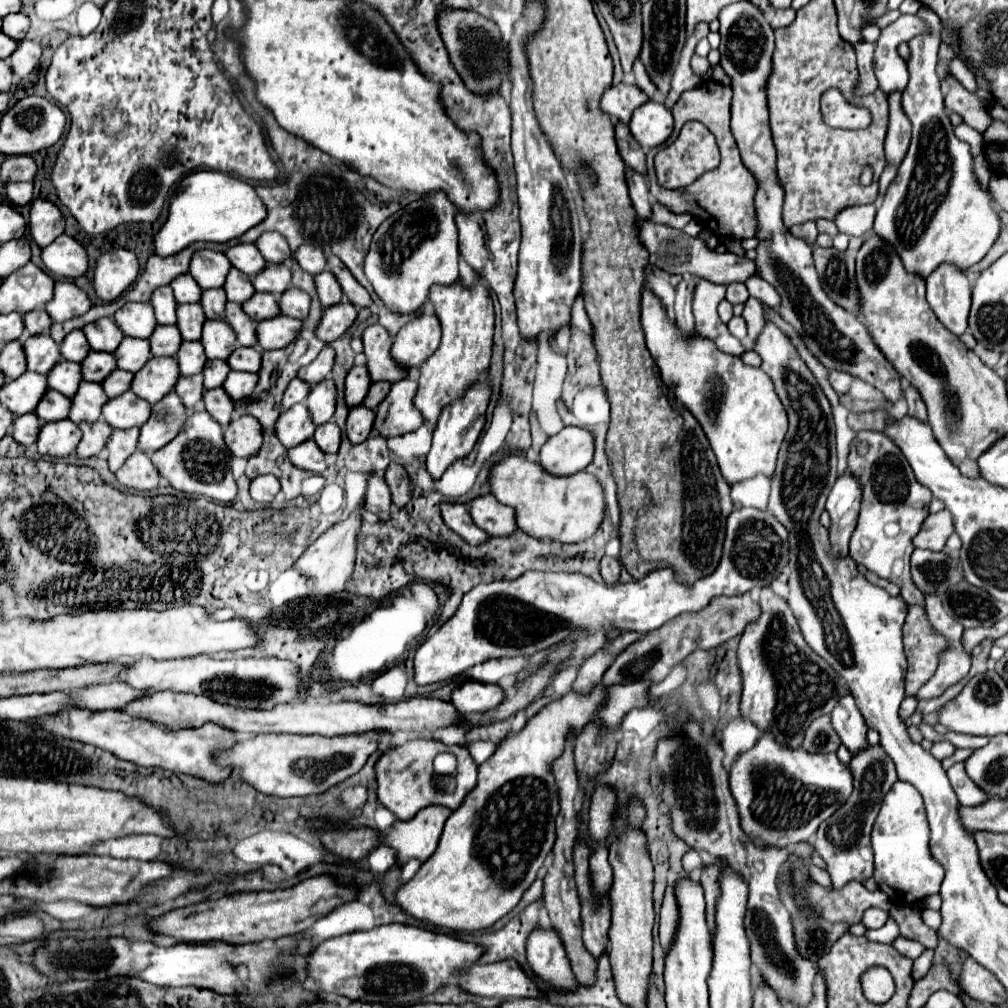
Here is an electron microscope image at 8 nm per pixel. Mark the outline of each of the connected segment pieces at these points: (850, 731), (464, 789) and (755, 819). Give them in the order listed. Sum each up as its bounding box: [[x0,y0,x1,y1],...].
[[832,696,868,756],[376,740,476,820],[730,732,852,848]]

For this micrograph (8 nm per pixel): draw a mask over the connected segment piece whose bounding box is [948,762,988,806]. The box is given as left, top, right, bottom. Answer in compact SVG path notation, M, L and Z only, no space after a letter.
M956 762L948 770L948 778L950 778L952 788L954 788L954 792L956 792L962 806L984 804L984 800L988 800L988 796L984 796L984 792L968 778L968 774L964 770L964 762Z

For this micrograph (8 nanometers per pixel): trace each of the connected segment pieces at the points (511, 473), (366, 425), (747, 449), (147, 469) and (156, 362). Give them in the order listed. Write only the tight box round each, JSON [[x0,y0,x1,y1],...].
[[490,456,606,544],[346,406,374,444],[642,288,788,486],[114,452,158,490],[130,358,180,404]]

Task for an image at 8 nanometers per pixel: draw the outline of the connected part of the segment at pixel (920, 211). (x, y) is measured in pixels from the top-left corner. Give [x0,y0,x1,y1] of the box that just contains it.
[872,6,1000,280]

